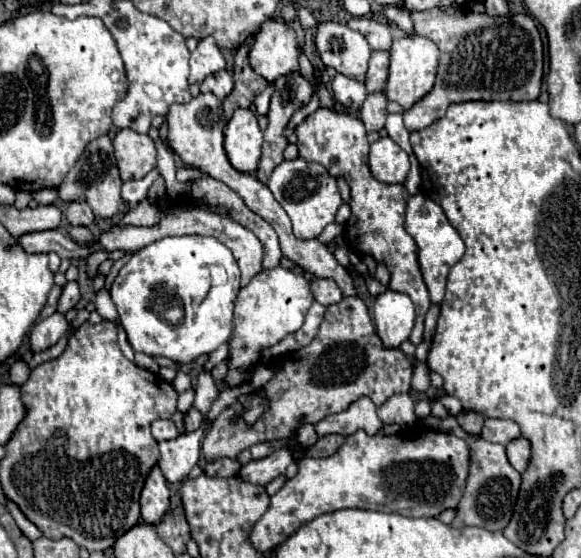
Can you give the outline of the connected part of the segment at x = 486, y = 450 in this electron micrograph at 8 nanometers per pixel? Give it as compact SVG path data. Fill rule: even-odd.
M429 415L429 417L423 419L423 425L433 429L433 431L445 431L445 433L451 431L453 435L467 441L467 445L471 449L471 465L469 465L467 487L465 487L465 493L459 501L453 525L455 527L473 525L473 527L481 527L481 529L487 529L487 531L503 531L507 527L511 515L513 515L513 507L515 507L515 501L517 501L517 491L519 491L519 485L521 485L521 475L507 461L505 447L465 433L459 427L455 417L439 419L439 417Z

